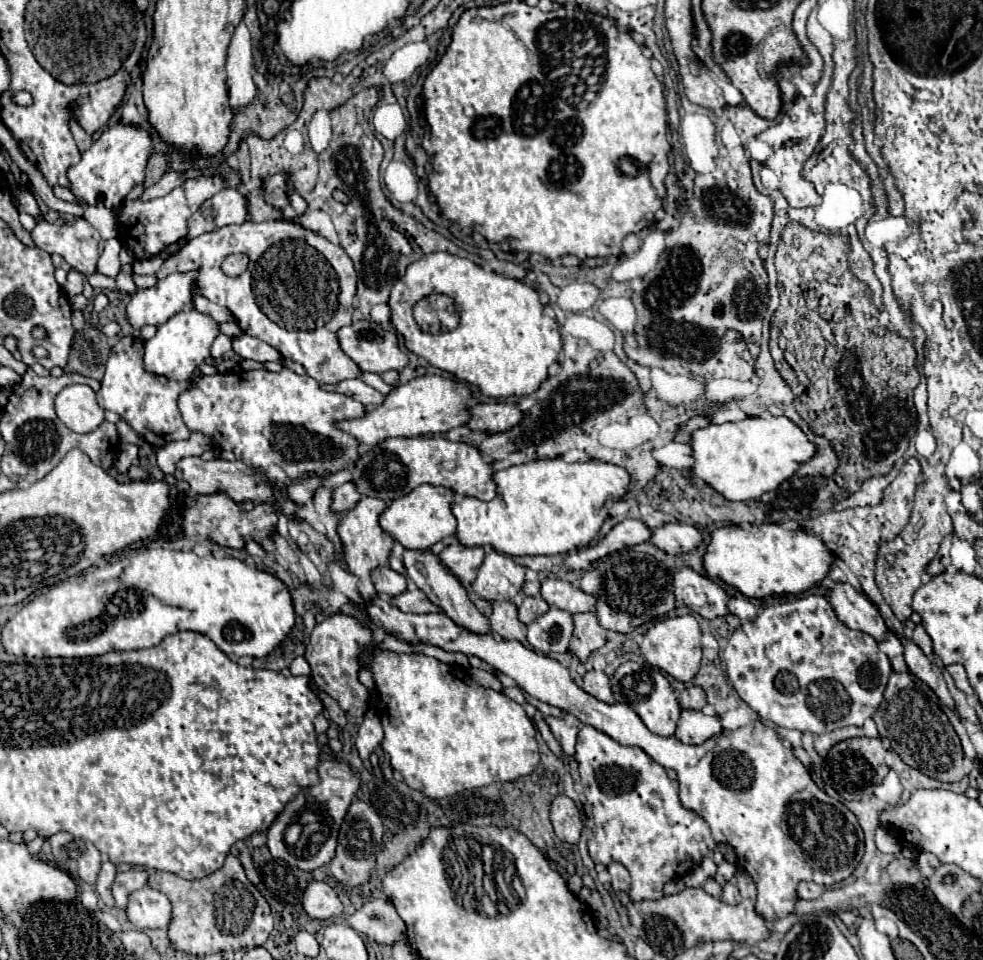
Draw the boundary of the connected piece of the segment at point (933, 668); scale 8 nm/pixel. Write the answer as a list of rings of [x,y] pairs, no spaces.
[[[903,639],[903,645],[905,645],[905,663],[909,671],[917,675],[925,685],[929,685],[935,691],[935,695],[941,699],[941,703],[955,713],[955,701],[951,699],[951,693],[947,691],[941,669],[929,657],[925,657],[923,651],[913,641]]]

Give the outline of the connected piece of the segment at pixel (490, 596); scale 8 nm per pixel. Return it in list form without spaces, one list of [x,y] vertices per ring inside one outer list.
[[[491,551],[485,555],[469,593],[473,591],[489,603],[513,599],[523,587],[523,577],[525,569],[517,565],[509,555]]]

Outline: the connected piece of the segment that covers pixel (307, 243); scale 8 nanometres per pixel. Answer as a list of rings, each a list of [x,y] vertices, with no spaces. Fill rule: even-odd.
[[[245,221],[243,225],[229,225],[205,233],[187,241],[175,255],[163,261],[157,279],[165,279],[173,273],[195,271],[195,295],[203,295],[209,301],[227,307],[237,325],[251,337],[257,337],[275,347],[283,357],[301,363],[309,377],[319,383],[339,383],[343,379],[359,377],[361,369],[341,351],[337,343],[337,329],[351,323],[353,299],[355,299],[355,269],[347,253],[327,241],[325,237],[303,229],[299,223],[287,221]],[[231,253],[247,253],[249,269],[239,277],[227,277],[221,271],[221,263]]]

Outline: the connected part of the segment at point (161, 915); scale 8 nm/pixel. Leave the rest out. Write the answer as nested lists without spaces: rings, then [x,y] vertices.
[[[143,887],[129,895],[125,913],[137,929],[165,929],[171,921],[171,903],[161,891]]]

